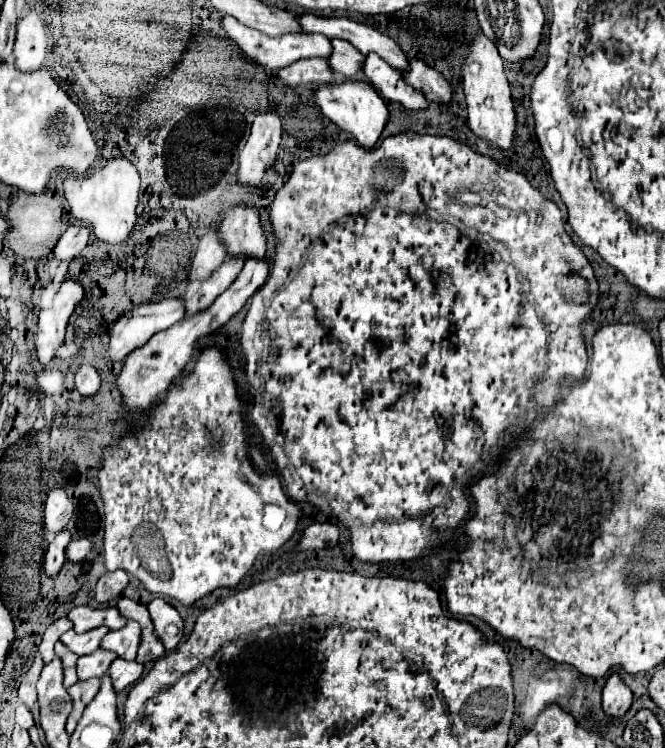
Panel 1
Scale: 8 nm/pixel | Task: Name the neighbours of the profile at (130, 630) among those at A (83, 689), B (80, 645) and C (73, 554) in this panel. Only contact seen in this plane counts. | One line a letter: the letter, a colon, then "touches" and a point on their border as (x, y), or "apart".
A: apart
B: touches (102, 638)
C: apart

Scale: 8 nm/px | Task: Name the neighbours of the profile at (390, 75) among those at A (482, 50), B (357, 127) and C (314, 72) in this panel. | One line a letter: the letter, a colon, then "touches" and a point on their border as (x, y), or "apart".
A: apart
B: touches (376, 90)
C: apart

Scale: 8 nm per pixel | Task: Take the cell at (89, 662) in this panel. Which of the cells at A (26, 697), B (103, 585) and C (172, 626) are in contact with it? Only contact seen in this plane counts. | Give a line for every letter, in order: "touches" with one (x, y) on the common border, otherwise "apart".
A: apart
B: apart
C: apart

